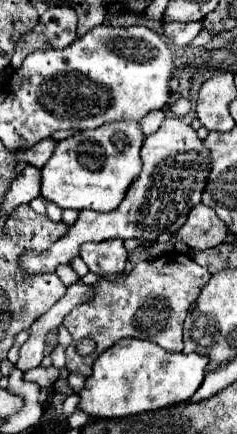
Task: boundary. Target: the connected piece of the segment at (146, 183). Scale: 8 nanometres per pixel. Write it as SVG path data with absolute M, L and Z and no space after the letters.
M165 118L159 130L145 138L141 160L143 170L127 190L127 196L119 208L105 214L93 210L79 212L77 222L69 226L67 234L53 242L47 252L25 252L21 256L23 268L27 272L55 272L59 264L69 264L69 260L79 254L79 246L85 242L101 242L109 238L137 238L143 242L155 242L155 238L163 232L175 236L185 224L189 210L201 202L201 192L209 176L209 152L205 152L203 142L189 124L179 118Z

